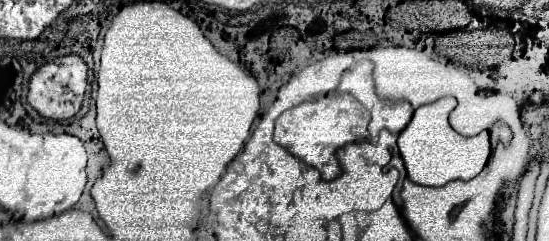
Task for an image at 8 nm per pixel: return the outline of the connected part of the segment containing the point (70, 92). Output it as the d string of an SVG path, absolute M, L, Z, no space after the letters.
M66 55L58 63L46 63L34 71L30 77L28 103L46 119L61 121L74 117L82 107L82 97L86 91L86 63L78 55Z

